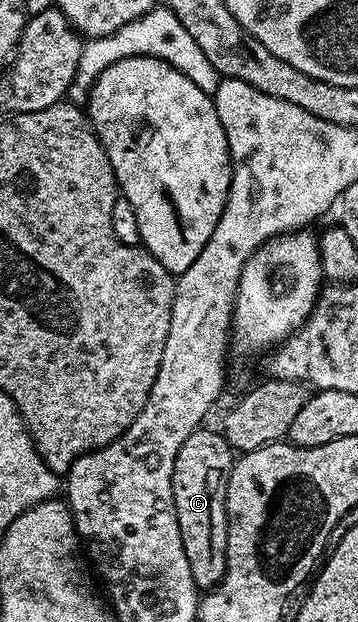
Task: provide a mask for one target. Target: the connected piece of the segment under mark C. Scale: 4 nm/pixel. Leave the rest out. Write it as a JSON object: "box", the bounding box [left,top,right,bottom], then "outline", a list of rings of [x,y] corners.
{"box":[172,429,236,592],"outline":[[[206,429],[194,430],[192,436],[180,444],[180,452],[176,452],[172,468],[172,496],[176,504],[176,520],[180,524],[180,540],[184,544],[184,556],[188,556],[188,568],[192,568],[192,580],[202,592],[214,589],[226,571],[226,480],[236,461],[235,451],[230,449],[226,437],[217,429]]]}

